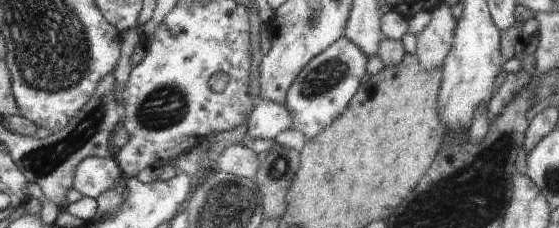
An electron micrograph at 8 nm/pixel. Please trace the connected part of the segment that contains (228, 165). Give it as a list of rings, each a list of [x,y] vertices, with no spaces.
[[[243,144],[228,147],[219,159],[222,172],[249,178],[253,181],[256,180],[262,165],[263,163],[259,163],[257,153],[252,147]]]

